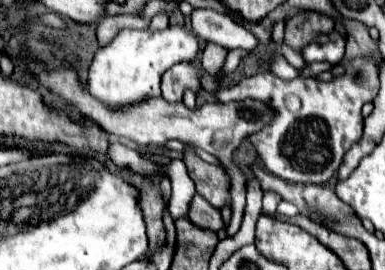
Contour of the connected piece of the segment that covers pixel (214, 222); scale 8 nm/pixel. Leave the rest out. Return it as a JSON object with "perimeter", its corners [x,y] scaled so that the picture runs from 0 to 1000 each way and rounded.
{"perimeter":[[[506,722],[496,759],[491,759],[491,789],[486,811],[522,841],[522,848],[548,848],[548,856],[569,856],[579,841],[574,819],[574,781],[558,774],[543,744],[532,744],[522,722]]]}

